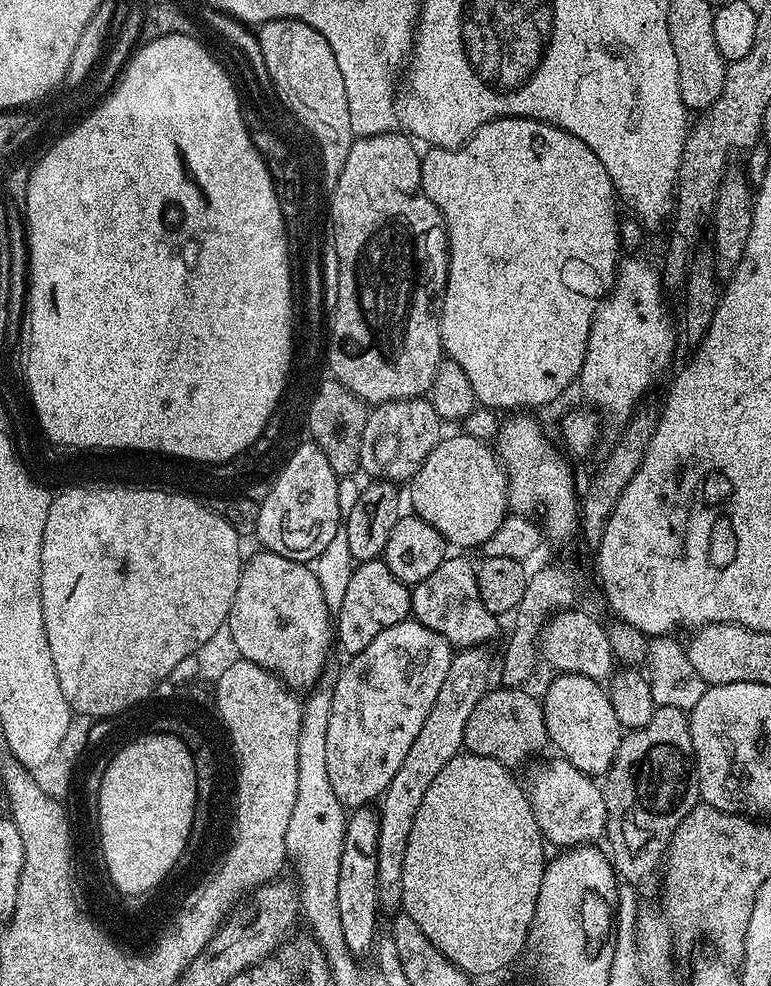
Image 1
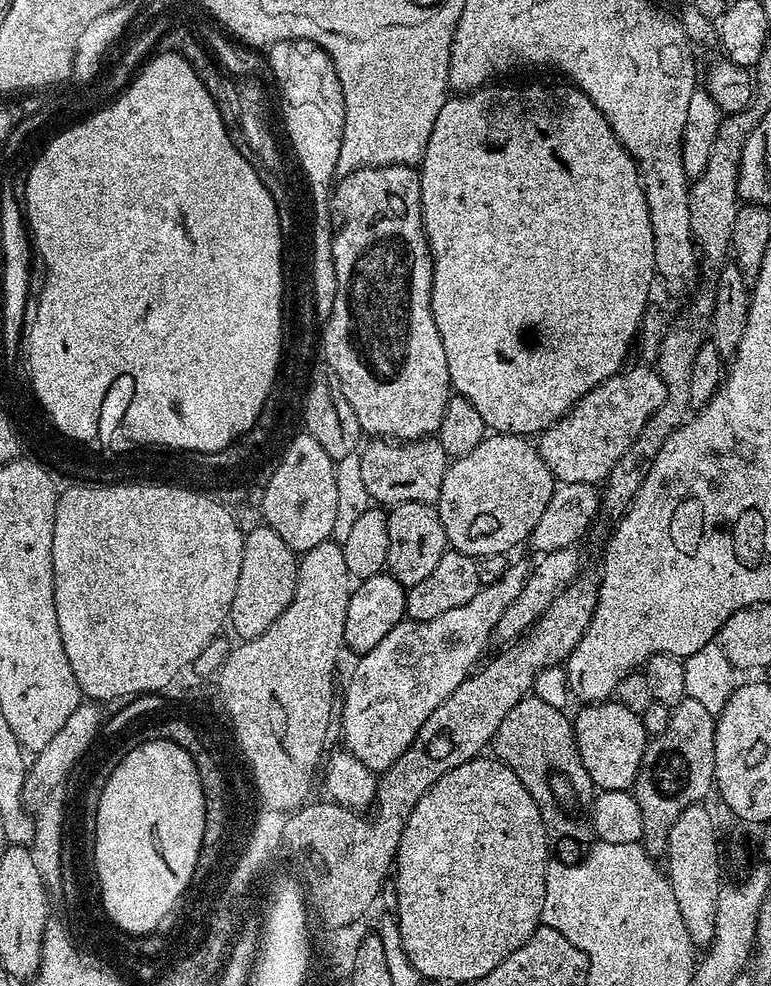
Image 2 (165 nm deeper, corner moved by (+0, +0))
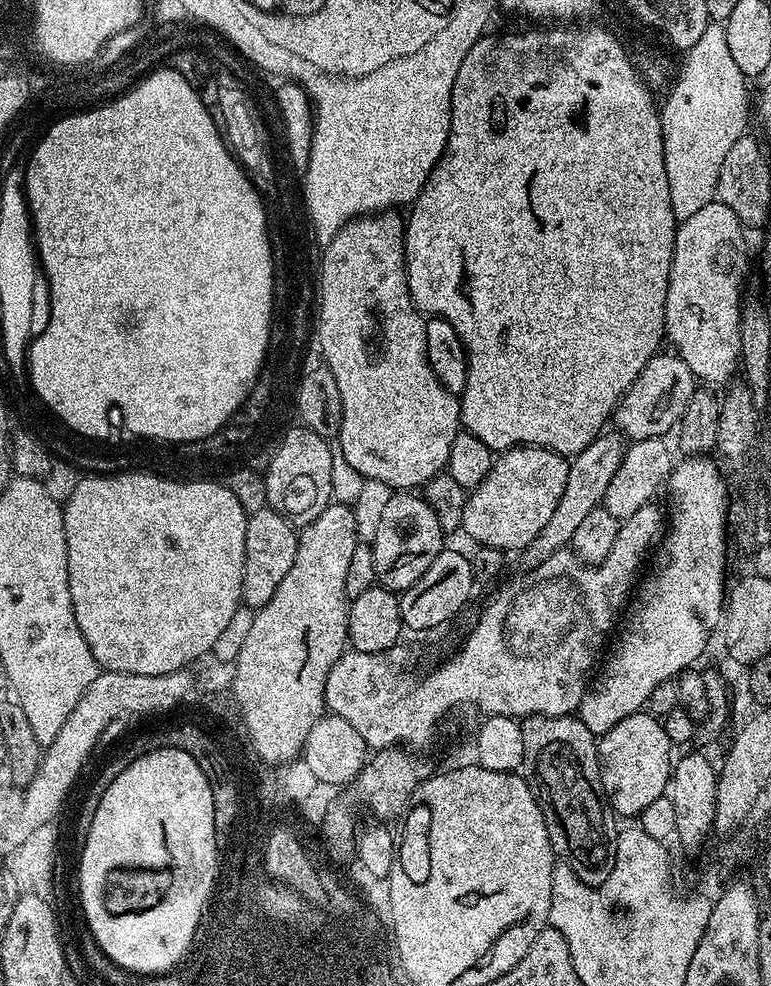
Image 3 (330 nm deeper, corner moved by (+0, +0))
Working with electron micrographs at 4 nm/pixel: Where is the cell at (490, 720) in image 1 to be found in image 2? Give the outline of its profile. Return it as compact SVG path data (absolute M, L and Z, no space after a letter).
M529 694L506 714L502 726L498 726L498 734L490 745L495 759L501 760L507 768L512 768L514 774L518 774L518 782L526 786L530 798L538 806L538 814L542 814L544 829L548 835L548 842L555 859L564 864L577 864L584 859L584 855L594 843L594 835L591 823L580 824L580 819L589 811L594 799L594 785L586 766L582 766L582 754L578 754L576 745L576 731L572 729L572 720L564 717L548 700L543 700L537 694Z

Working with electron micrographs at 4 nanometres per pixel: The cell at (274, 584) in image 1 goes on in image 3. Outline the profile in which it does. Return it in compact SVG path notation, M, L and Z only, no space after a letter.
M263 508L251 513L246 526L246 554L244 555L244 573L242 574L241 601L255 610L266 606L278 590L278 582L286 578L290 566L294 566L297 529L280 512L273 508Z

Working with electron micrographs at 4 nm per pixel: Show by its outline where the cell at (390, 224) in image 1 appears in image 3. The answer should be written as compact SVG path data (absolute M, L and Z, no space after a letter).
M385 210L357 216L338 234L323 245L323 256L320 259L320 271L318 275L318 312L320 308L320 325L314 328L316 335L324 344L324 354L327 361L332 362L331 371L334 374L334 382L338 382L338 394L342 394L342 426L338 441L341 444L342 454L354 468L364 477L365 481L376 484L385 484L388 490L420 490L429 484L433 478L445 471L450 458L450 445L454 438L462 431L460 422L460 402L457 393L449 392L443 382L436 376L431 362L428 360L425 317L410 298L408 279L404 269L404 226L406 223L403 215L396 210Z

